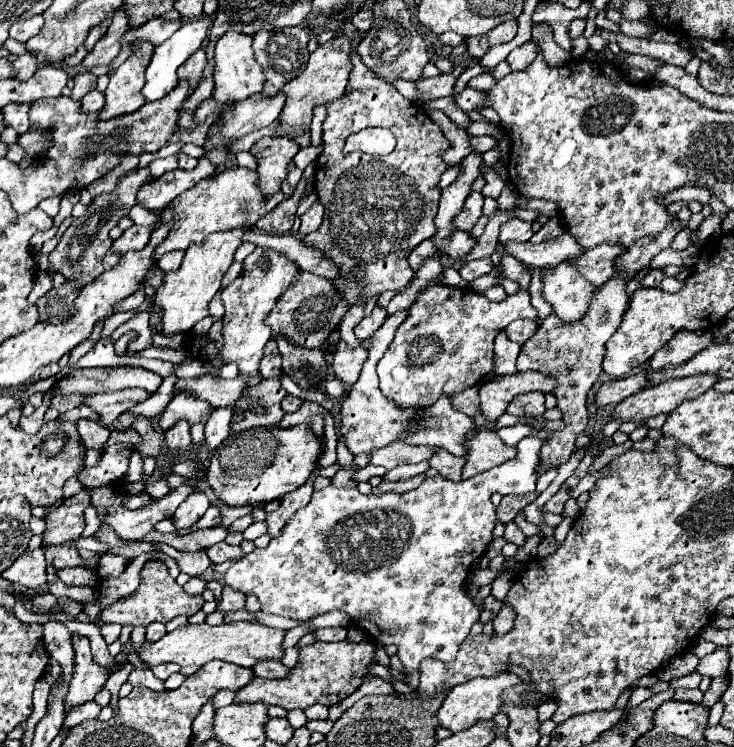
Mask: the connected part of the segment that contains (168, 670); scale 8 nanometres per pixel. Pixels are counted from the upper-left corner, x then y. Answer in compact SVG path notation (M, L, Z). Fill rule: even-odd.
M161 664L161 666L155 666L155 668L151 668L151 672L157 676L157 678L161 678L161 680L167 680L173 672L179 672L181 668L177 666L177 664Z

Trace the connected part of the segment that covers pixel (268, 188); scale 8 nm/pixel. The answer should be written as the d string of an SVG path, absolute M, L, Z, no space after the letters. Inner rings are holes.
M261 138L251 154L259 162L259 178L263 196L273 196L281 190L281 184L287 180L287 166L299 146L291 138Z

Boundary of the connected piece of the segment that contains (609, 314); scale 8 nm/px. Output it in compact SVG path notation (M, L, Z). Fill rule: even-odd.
M677 222L677 224L673 224L673 228L667 228L665 232L661 232L661 236L647 236L645 240L639 240L637 244L627 248L615 260L615 276L611 280L607 280L605 284L601 284L593 292L589 310L581 320L565 322L565 320L557 318L555 312L551 312L539 324L533 338L529 338L527 344L521 346L521 352L517 358L517 370L521 370L521 372L539 370L539 372L549 372L549 374L557 376L557 388L553 390L553 394L557 396L557 408L563 412L563 420L567 426L563 430L553 432L551 438L543 444L543 448L539 452L539 458L547 468L565 464L575 450L577 436L587 428L587 422L589 422L587 408L585 408L587 392L593 386L593 382L597 380L597 376L601 374L601 362L605 356L605 342L619 328L619 324L627 312L627 302L629 302L629 296L625 290L627 278L635 276L645 266L649 266L651 258L657 256L663 248L667 248L681 228L683 228L681 222Z

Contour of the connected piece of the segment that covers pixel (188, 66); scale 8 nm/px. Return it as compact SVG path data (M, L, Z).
M201 46L183 66L179 66L179 70L177 70L177 72L179 72L179 78L189 80L189 86L191 86L191 90L193 90L193 88L197 88L197 84L201 82L207 64L209 64L207 52L205 52L205 46Z

